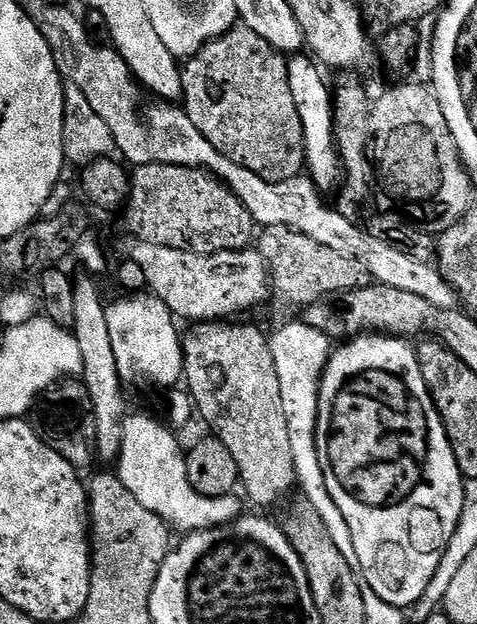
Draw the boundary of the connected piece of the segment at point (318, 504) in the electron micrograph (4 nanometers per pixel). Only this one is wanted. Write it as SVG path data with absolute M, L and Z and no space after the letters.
M302 322L287 324L269 336L273 350L273 362L277 366L277 379L281 382L281 406L285 406L285 422L289 426L289 446L293 446L293 466L296 470L298 487L303 487L306 503L321 514L321 522L329 534L333 534L333 542L337 542L337 550L345 557L345 562L353 566L353 570L361 573L361 562L357 562L357 550L353 550L353 538L349 534L349 525L341 518L341 510L337 510L337 502L325 490L325 474L321 474L321 466L317 458L315 445L315 427L319 417L319 380L333 351L332 341L321 330L313 330L313 326Z

